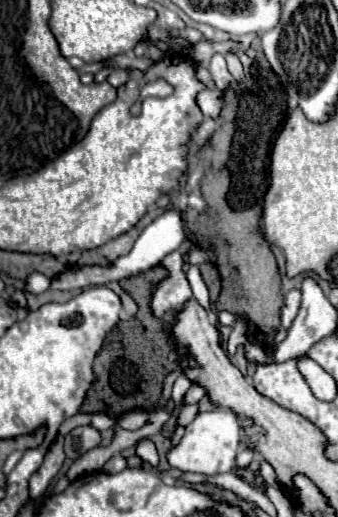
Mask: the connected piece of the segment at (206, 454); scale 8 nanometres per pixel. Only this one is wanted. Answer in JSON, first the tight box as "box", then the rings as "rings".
{"box":[167,409,241,475],"rings":[[[215,409],[205,411],[195,417],[193,423],[185,427],[185,435],[181,437],[179,445],[173,447],[167,455],[169,465],[181,471],[203,473],[203,475],[219,475],[229,473],[237,463],[237,451],[241,447],[241,421],[231,409]]]}

